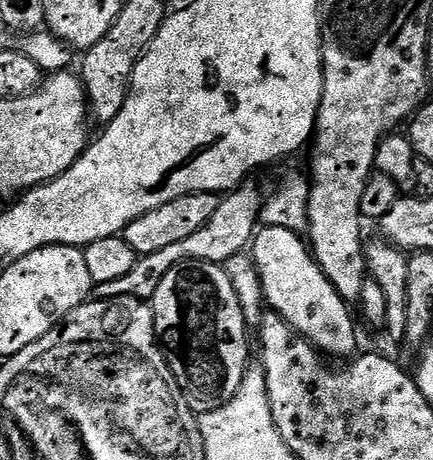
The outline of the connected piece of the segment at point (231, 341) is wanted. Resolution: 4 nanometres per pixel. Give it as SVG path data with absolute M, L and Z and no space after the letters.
M192 260L173 266L165 278L157 286L155 295L151 297L151 309L155 315L155 338L163 350L167 360L167 369L176 388L183 394L183 401L192 412L202 414L212 412L237 392L237 386L243 381L247 372L247 331L248 322L243 317L241 306L237 302L237 294L227 276L226 267L218 264L206 264L200 260Z

